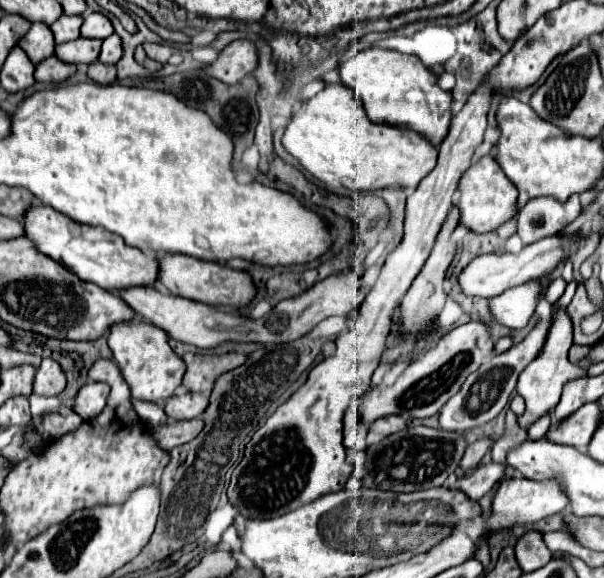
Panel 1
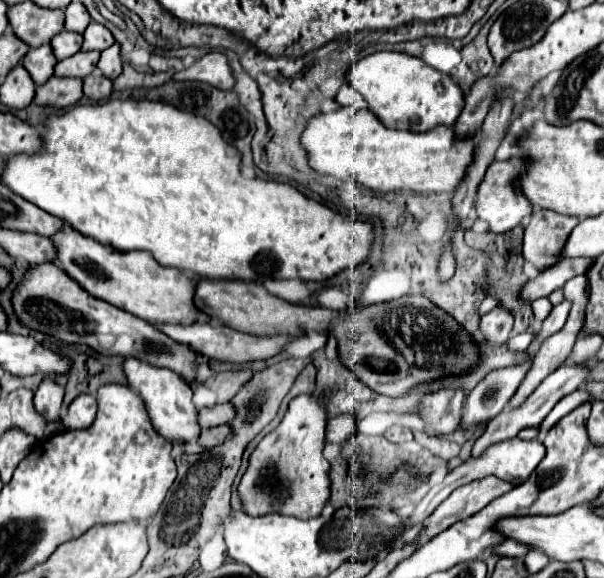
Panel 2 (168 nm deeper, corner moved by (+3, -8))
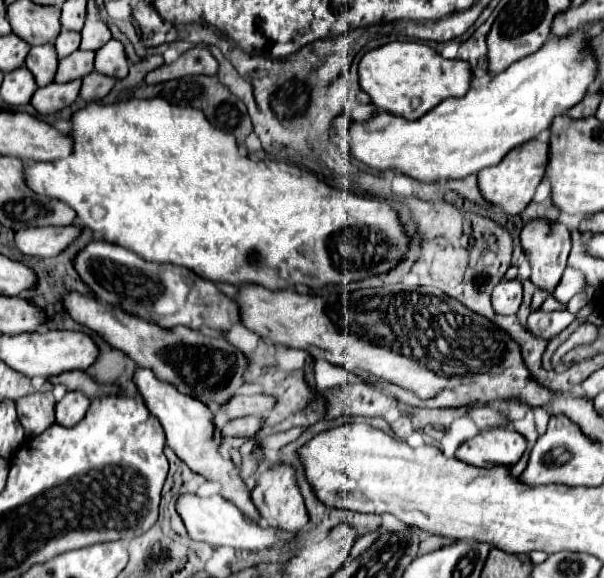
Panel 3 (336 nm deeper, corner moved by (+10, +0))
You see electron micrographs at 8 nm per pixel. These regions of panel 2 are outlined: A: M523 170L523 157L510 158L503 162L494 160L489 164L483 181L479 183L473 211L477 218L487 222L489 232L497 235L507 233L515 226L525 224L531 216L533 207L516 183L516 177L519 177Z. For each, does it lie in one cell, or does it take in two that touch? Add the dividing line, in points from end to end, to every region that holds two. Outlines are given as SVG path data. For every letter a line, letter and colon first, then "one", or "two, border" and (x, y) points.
A: one

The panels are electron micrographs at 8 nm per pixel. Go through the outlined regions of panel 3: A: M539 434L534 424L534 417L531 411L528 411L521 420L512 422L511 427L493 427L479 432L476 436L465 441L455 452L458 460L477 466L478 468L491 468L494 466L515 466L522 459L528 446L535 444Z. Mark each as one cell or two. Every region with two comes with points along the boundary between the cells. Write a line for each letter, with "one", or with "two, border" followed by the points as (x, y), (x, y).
A: two, border (511, 428), (517, 431), (526, 440), (528, 445)

